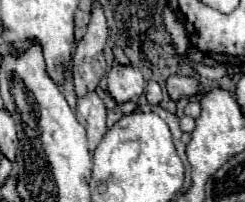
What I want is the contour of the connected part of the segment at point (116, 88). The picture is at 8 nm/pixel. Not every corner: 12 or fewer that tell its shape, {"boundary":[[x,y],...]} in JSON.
{"boundary":[[114,63],[108,93],[116,103],[138,99],[146,81],[136,67]]}

